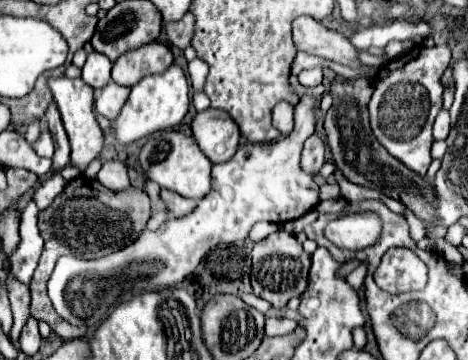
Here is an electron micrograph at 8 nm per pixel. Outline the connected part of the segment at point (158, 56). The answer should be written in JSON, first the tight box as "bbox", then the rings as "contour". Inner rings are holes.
{"bbox":[112,42,172,86],"contour":[[[150,42],[122,54],[112,66],[112,80],[120,86],[134,86],[144,76],[162,74],[172,60],[172,52],[166,44]]]}

